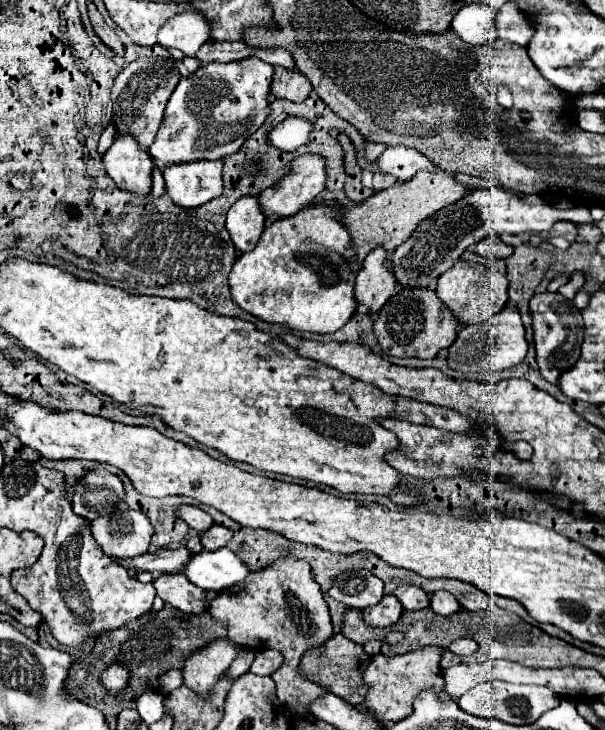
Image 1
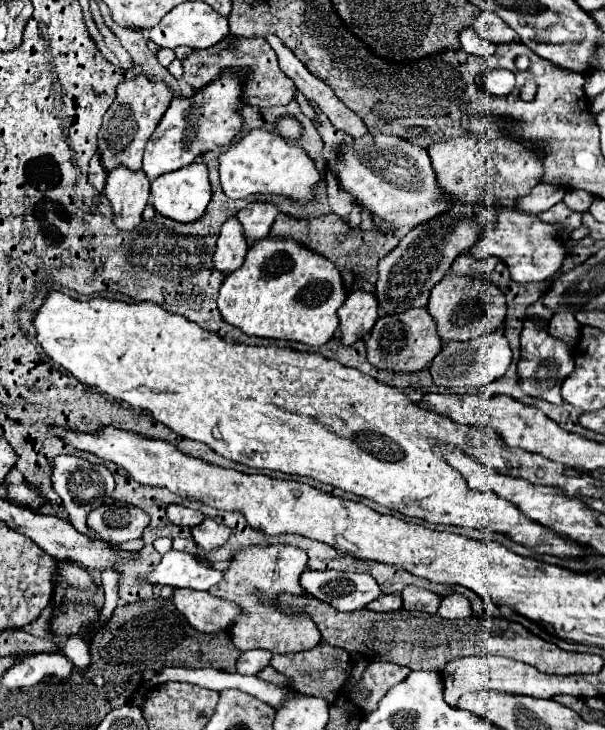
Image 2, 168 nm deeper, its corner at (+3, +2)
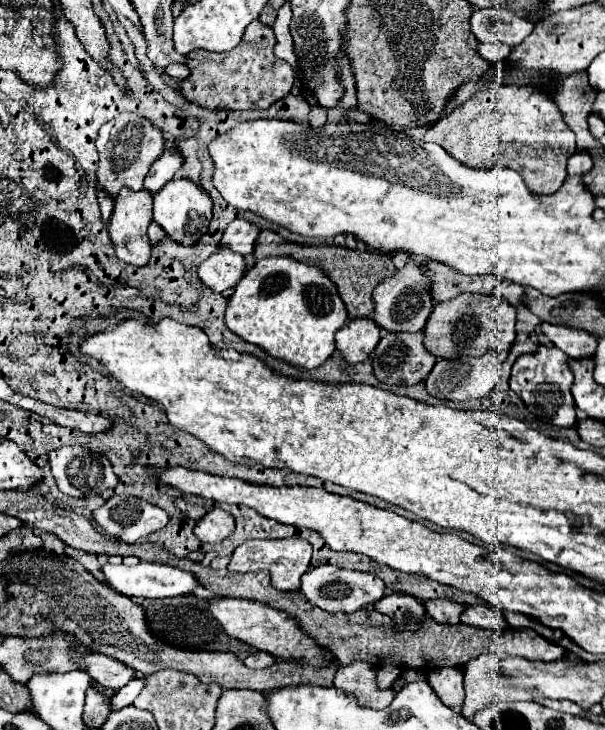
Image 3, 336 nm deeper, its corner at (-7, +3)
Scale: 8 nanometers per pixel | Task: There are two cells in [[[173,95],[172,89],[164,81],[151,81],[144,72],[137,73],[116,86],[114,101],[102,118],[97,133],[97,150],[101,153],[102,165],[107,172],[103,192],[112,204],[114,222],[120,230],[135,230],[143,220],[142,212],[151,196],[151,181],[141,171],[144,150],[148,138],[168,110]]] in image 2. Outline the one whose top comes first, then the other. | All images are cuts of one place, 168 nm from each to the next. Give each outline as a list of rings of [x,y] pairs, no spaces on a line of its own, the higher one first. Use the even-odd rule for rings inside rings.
[[[144,72],[125,78],[116,86],[114,101],[106,110],[97,133],[97,150],[101,153],[106,172],[118,166],[128,167],[131,171],[141,170],[148,138],[168,110],[173,95],[172,89],[164,81],[151,81]]]
[[[114,167],[107,171],[103,192],[112,204],[116,227],[123,231],[135,230],[143,220],[142,212],[151,196],[151,181],[144,171]]]

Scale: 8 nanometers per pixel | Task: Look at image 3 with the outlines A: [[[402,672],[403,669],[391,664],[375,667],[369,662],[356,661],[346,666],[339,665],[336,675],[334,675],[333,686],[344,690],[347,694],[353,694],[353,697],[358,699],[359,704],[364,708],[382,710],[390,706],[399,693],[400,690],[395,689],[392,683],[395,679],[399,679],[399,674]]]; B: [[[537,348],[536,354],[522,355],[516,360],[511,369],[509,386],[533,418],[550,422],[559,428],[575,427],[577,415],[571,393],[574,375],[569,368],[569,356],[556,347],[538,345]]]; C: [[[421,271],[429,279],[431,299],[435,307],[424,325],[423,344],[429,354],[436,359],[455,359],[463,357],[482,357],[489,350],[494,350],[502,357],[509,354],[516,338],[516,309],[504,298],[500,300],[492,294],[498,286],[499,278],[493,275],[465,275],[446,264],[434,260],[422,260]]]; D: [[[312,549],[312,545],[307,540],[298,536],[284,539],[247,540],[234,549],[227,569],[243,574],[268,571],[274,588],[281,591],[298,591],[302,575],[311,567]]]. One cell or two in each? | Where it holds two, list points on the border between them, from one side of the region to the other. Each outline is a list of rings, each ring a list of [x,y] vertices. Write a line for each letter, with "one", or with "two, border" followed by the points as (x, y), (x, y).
A: two, border (377, 667), (376, 681), (378, 685), (381, 688), (385, 688), (391, 684)
B: one
C: two, border (491, 294), (466, 291), (459, 293), (449, 300), (435, 303)
D: one

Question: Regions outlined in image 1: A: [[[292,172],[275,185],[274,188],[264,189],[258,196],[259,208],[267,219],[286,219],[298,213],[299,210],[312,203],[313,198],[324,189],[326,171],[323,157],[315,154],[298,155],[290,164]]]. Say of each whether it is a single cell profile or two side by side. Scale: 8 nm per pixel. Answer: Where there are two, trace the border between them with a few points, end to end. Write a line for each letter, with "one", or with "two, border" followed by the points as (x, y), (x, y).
A: one

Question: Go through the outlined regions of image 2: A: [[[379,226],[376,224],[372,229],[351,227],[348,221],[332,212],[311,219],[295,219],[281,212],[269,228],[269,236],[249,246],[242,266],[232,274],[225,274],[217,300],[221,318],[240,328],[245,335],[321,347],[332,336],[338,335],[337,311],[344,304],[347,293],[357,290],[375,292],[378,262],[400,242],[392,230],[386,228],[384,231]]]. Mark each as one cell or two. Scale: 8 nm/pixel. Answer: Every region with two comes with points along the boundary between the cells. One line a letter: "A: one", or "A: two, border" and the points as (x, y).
A: two, border (269, 236), (290, 237), (328, 258), (340, 272), (347, 292)

